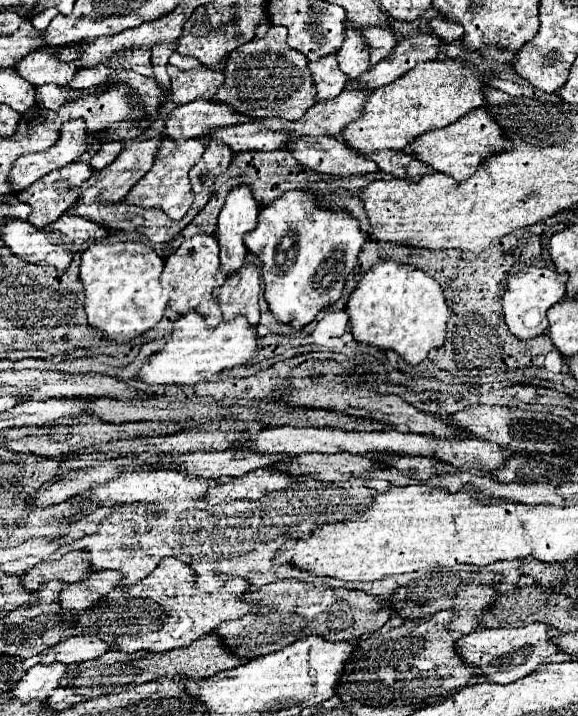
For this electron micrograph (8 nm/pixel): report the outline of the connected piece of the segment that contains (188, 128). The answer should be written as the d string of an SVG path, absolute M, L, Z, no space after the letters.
M197 99L193 103L175 107L165 117L163 135L169 139L197 139L197 137L207 135L207 131L215 127L239 125L245 121L253 121L253 119L241 113L235 113L225 103Z

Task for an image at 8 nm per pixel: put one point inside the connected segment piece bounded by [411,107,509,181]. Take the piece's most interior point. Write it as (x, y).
(456, 150)

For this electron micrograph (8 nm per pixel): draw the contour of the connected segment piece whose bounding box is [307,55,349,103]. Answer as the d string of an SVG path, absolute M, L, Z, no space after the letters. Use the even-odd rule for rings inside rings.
M327 55L325 59L319 59L315 63L307 65L311 75L313 75L313 85L315 85L315 101L327 101L335 99L341 89L345 89L345 83L349 81L347 75L339 69L335 55Z

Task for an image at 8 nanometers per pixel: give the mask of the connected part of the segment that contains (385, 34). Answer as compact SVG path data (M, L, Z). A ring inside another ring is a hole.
M369 27L369 29L363 29L361 35L365 35L365 43L369 43L371 67L375 67L381 59L385 59L393 51L393 47L397 45L397 35L389 29Z

